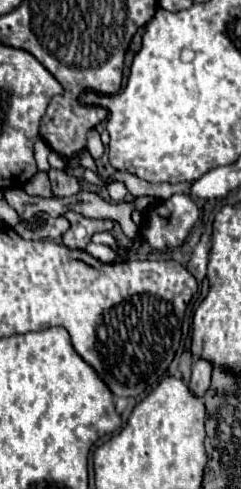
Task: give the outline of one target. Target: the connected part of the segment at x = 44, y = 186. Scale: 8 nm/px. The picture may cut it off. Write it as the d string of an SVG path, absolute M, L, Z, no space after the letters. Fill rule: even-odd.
M39 171L39 173L27 183L27 193L29 193L29 195L39 195L39 197L53 197L53 195L51 195L49 177L47 177L45 171Z

